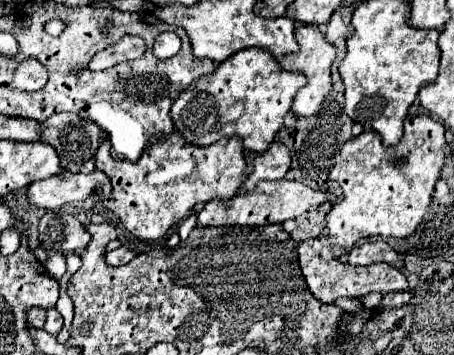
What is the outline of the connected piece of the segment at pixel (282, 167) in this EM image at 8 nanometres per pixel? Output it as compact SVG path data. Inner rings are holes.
M274 141L270 149L254 159L254 169L246 179L246 189L252 191L262 179L282 179L290 169L290 151L284 143Z

